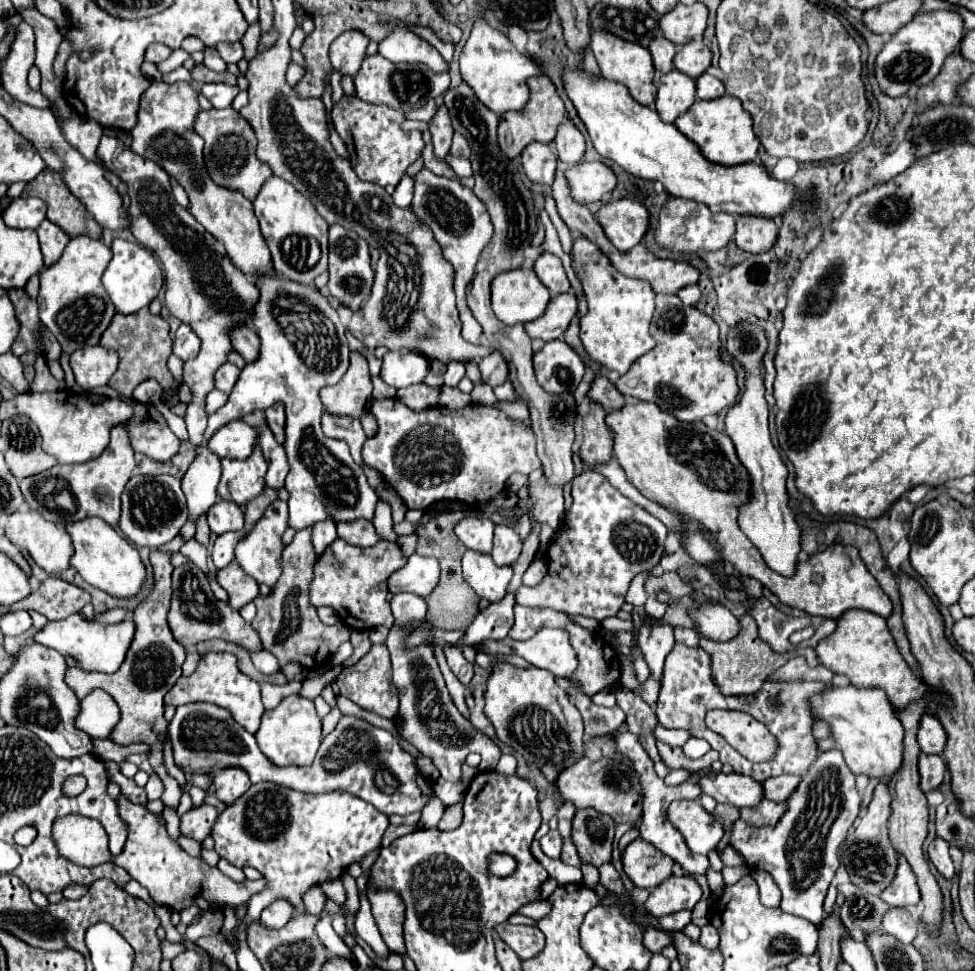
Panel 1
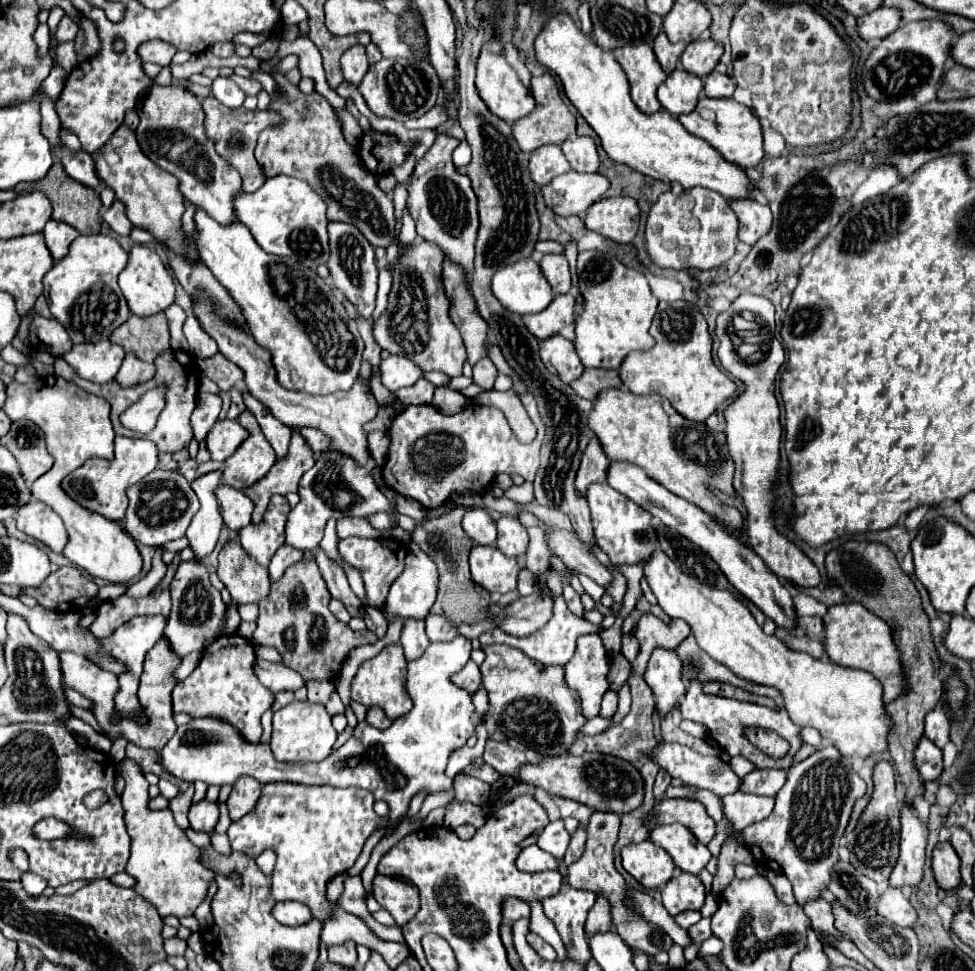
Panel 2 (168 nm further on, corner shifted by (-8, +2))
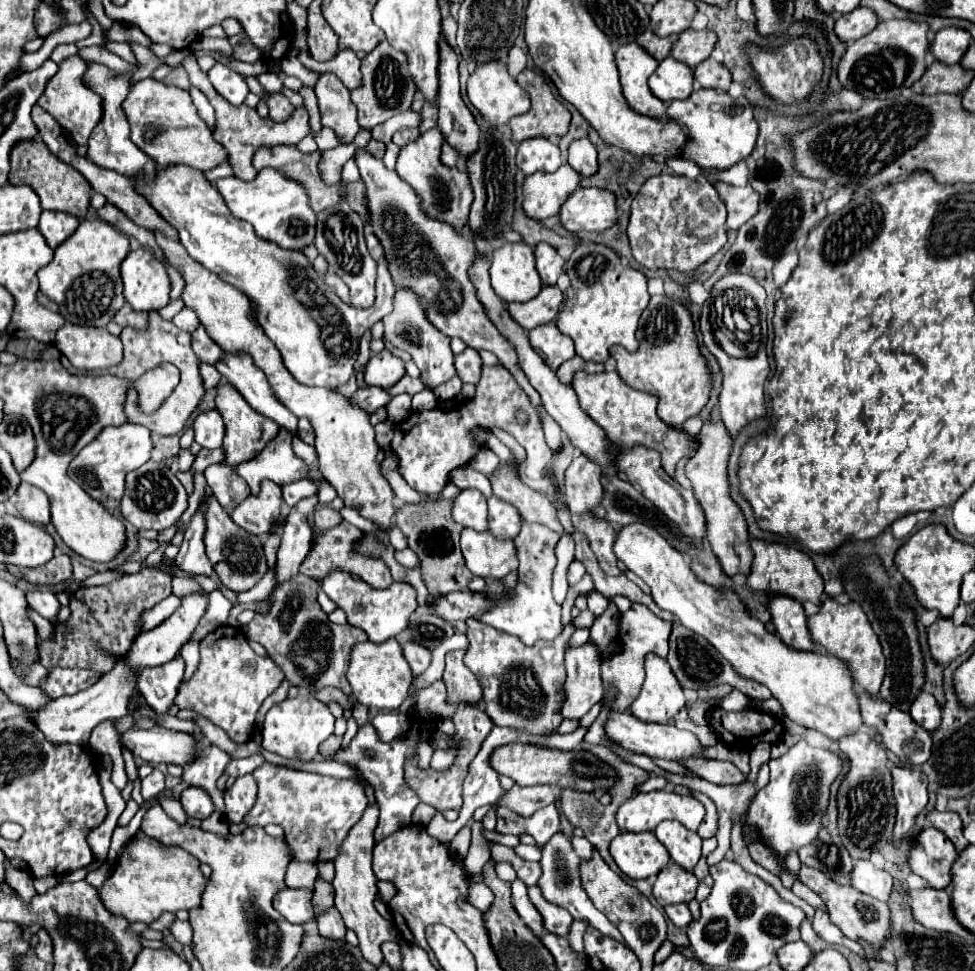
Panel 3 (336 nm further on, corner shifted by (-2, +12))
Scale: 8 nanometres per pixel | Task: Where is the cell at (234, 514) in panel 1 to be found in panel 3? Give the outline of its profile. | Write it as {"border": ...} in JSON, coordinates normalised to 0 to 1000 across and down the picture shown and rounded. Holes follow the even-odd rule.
{"border":[[[221,477],[214,479],[210,483],[210,493],[212,499],[218,508],[218,512],[225,516],[225,520],[229,520],[231,526],[239,526],[245,516],[249,516],[249,512],[253,512],[255,504],[253,497],[239,485],[239,481],[235,481],[233,477]]]}

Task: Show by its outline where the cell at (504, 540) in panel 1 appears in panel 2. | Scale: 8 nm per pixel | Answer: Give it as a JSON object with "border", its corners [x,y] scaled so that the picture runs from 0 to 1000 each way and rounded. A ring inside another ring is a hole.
{"border":[[[516,530],[510,535],[510,565],[516,567],[516,572],[520,574],[536,574],[543,561],[543,551],[541,545],[532,539],[530,532],[524,530]]]}

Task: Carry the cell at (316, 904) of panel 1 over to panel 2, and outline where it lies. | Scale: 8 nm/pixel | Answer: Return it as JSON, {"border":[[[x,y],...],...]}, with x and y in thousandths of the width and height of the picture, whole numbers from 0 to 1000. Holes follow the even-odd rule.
{"border":[[[350,899],[350,901],[342,903],[342,905],[335,909],[335,926],[337,926],[339,930],[346,930],[346,928],[348,928],[348,924],[350,924],[350,920],[352,920],[352,907],[354,907],[354,903],[356,903],[356,899]]]}

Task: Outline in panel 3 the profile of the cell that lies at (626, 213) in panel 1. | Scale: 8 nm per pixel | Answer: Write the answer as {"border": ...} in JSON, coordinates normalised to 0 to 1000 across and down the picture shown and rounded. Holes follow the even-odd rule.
{"border":[[[614,193],[592,195],[577,207],[573,228],[586,240],[621,238],[633,228],[631,201]]]}

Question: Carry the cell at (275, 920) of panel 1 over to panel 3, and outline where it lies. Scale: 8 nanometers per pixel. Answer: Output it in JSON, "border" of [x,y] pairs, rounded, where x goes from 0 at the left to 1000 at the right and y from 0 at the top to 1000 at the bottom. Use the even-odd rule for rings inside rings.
{"border":[[[290,916],[280,926],[280,932],[296,951],[311,953],[323,946],[319,926],[321,926],[319,916]]]}

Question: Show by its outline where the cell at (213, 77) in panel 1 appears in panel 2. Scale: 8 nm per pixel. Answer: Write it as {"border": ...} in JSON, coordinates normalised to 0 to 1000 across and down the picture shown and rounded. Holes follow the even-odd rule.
{"border":[[[237,77],[237,81],[247,90],[247,94],[251,98],[264,98],[268,94],[268,85],[264,85],[259,81],[251,81],[251,79],[245,79],[245,77]]]}

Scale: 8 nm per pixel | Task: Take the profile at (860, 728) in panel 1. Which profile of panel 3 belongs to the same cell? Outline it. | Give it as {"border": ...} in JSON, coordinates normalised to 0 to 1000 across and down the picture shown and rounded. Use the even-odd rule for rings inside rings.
{"border":[[[655,537],[637,543],[631,553],[629,570],[645,588],[668,605],[668,615],[678,627],[690,631],[705,648],[723,656],[754,687],[756,693],[787,705],[811,743],[838,751],[850,761],[877,755],[885,747],[881,722],[875,712],[875,699],[863,679],[844,673],[809,668],[797,654],[787,652],[781,640],[764,629],[762,621],[750,607],[735,609],[717,598],[713,590],[709,590],[701,572],[670,543]]]}

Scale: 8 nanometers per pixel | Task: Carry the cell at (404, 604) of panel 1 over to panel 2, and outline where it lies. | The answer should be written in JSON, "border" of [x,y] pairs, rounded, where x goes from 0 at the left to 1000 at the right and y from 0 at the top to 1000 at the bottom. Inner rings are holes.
{"border":[[[417,637],[411,650],[411,664],[415,668],[417,681],[428,679],[434,675],[440,658],[436,654],[436,637]]]}

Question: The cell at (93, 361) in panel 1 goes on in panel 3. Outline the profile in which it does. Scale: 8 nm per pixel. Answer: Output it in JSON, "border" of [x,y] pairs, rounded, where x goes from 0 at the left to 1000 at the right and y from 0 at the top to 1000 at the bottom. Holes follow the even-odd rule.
{"border":[[[67,333],[56,345],[56,357],[83,382],[110,380],[126,370],[122,347],[99,337]]]}

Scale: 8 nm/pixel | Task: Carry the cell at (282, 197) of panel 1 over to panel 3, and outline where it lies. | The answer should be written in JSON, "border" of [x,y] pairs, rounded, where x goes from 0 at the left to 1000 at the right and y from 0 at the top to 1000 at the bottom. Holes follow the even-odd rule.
{"border":[[[270,174],[257,188],[243,182],[223,184],[223,197],[227,199],[237,221],[249,226],[262,234],[262,240],[274,248],[282,248],[292,256],[311,256],[323,246],[323,219],[317,213],[311,191],[290,182],[282,174]]]}

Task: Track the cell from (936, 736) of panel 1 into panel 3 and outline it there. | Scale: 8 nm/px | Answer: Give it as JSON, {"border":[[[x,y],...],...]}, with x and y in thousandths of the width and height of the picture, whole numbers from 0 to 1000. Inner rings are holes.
{"border":[[[943,714],[943,718],[936,722],[936,726],[932,730],[932,736],[936,738],[936,743],[941,747],[945,747],[947,751],[951,751],[955,755],[955,753],[959,753],[963,749],[965,728],[963,728],[963,724],[959,722],[957,716]]]}

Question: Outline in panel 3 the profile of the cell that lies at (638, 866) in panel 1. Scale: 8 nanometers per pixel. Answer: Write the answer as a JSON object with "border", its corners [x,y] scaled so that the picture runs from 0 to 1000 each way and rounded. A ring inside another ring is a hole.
{"border":[[[670,856],[635,858],[627,866],[625,878],[637,899],[647,905],[670,903],[686,889],[686,878]]]}

